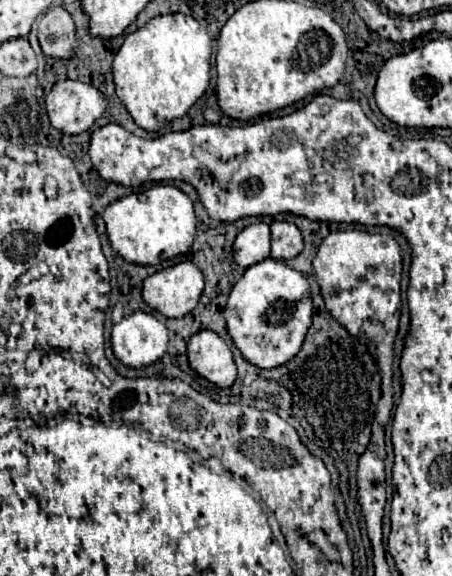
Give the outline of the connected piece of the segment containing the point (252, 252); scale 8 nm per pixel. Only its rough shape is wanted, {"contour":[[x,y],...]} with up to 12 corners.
{"contour":[[251,224],[237,234],[233,258],[249,268],[269,258],[267,224]]}

